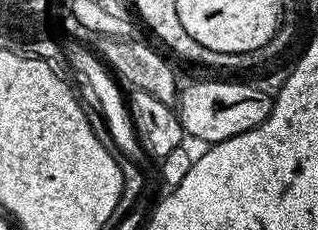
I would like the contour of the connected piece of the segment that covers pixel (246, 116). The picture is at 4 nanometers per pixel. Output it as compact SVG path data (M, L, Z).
M198 81L195 85L190 85L181 90L180 93L180 116L182 128L187 134L190 133L198 141L205 143L217 143L227 141L236 135L240 135L249 129L255 129L260 123L266 121L266 116L270 114L272 98L262 91L258 91L254 83L245 85L242 81Z

